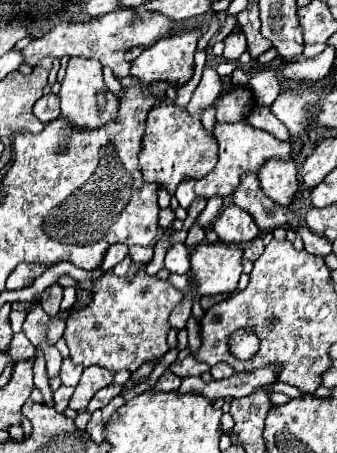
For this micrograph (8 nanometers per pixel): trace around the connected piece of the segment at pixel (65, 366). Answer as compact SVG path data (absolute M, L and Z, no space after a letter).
M64 358L62 360L62 368L60 368L60 378L62 378L62 384L64 386L76 386L80 376L82 376L82 366L80 364L74 364L70 358Z

